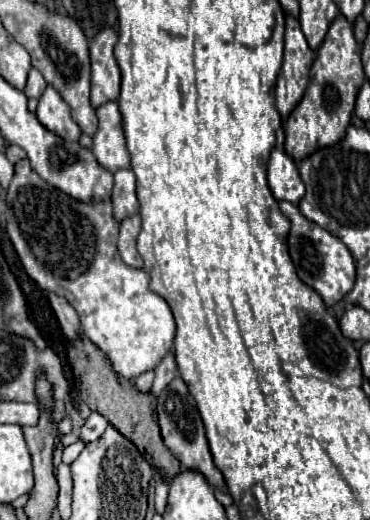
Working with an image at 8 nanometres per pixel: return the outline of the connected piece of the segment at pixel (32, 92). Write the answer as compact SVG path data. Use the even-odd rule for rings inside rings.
M31 69L29 71L29 79L27 79L27 87L25 87L25 95L39 99L41 93L45 91L45 87L47 87L47 83L45 83L43 75L37 69Z

